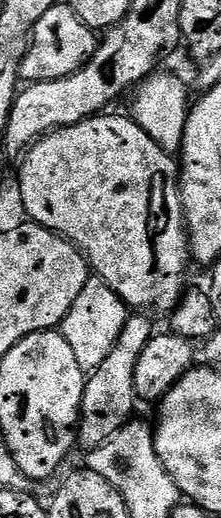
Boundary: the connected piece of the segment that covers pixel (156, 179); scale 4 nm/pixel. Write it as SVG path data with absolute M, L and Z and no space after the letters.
M116 111L87 117L82 123L71 125L65 129L55 129L48 136L35 142L28 152L23 154L22 160L19 162L19 164L21 163L20 201L24 204L25 211L32 216L29 218L35 224L46 227L53 233L59 233L61 237L72 242L87 257L91 272L95 276L101 277L124 300L125 305L136 311L157 309L158 312L168 315L180 304L180 299L186 292L184 272L187 271L188 265L190 266L190 242L188 240L188 227L184 219L184 201L180 197L178 165L175 165L174 157L164 151L131 116L119 117L118 114L112 112Z

